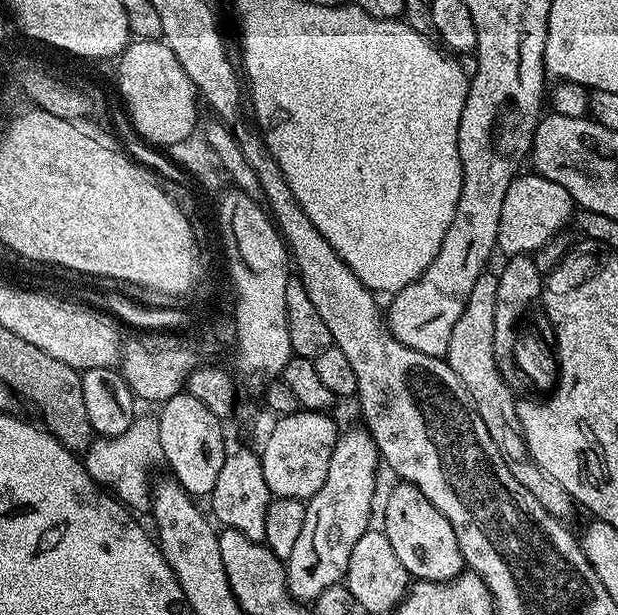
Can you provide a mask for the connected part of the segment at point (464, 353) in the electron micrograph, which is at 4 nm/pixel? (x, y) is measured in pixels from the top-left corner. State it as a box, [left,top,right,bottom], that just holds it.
[445,272,577,520]

